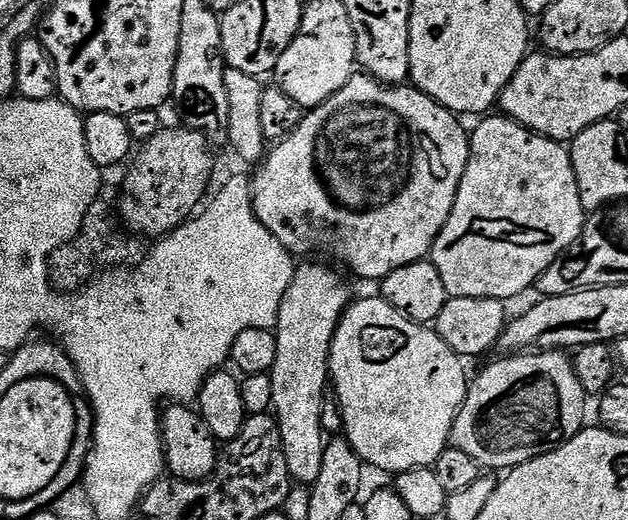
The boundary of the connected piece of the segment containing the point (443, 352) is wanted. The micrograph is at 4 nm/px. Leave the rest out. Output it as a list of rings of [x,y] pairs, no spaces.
[[[376,298],[376,300],[359,300],[348,307],[347,311],[339,320],[339,325],[335,331],[335,337],[331,343],[331,358],[329,361],[329,380],[333,385],[334,399],[338,400],[343,415],[343,432],[346,440],[353,446],[355,453],[363,459],[364,465],[380,468],[383,472],[398,474],[408,472],[414,468],[429,468],[435,465],[437,458],[449,447],[453,422],[461,410],[461,406],[467,397],[469,387],[469,375],[463,369],[464,361],[441,342],[441,338],[435,333],[434,327],[418,324],[409,319],[405,314],[401,314],[394,308],[388,300]]]

